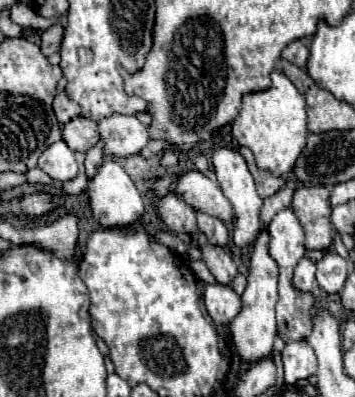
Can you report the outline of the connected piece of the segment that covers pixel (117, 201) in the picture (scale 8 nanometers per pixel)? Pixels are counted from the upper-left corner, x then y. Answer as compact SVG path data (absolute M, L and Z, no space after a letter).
M109 160L103 162L97 168L97 174L93 180L89 180L87 184L89 190L89 200L91 200L91 210L93 210L93 218L103 226L103 228L119 228L119 226L133 226L141 220L143 212L145 212L145 204L141 194L137 192L133 180L127 176L127 172L123 170L121 164Z

